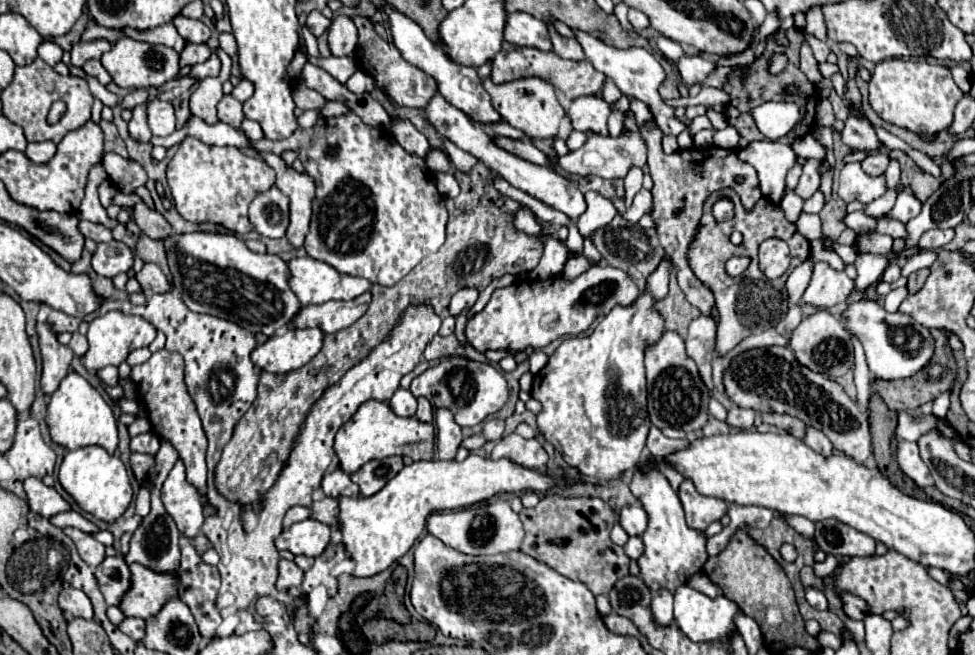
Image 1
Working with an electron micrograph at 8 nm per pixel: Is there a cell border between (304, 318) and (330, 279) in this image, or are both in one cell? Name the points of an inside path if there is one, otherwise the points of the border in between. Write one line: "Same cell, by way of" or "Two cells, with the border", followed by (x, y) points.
Two cells, with the border (303, 306), (321, 305), (331, 300), (351, 301), (358, 297), (358, 295), (371, 290)

